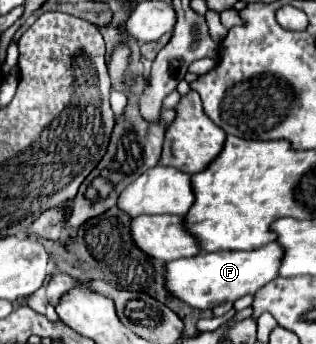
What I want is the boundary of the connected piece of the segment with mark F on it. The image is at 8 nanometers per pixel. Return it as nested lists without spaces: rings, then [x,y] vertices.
[[[278,242],[266,244],[252,252],[222,250],[222,252],[198,254],[192,258],[182,258],[166,264],[166,286],[170,286],[170,294],[176,294],[186,304],[206,310],[224,302],[236,302],[246,294],[254,296],[264,284],[280,276],[278,270],[282,258],[284,258],[284,248]]]

